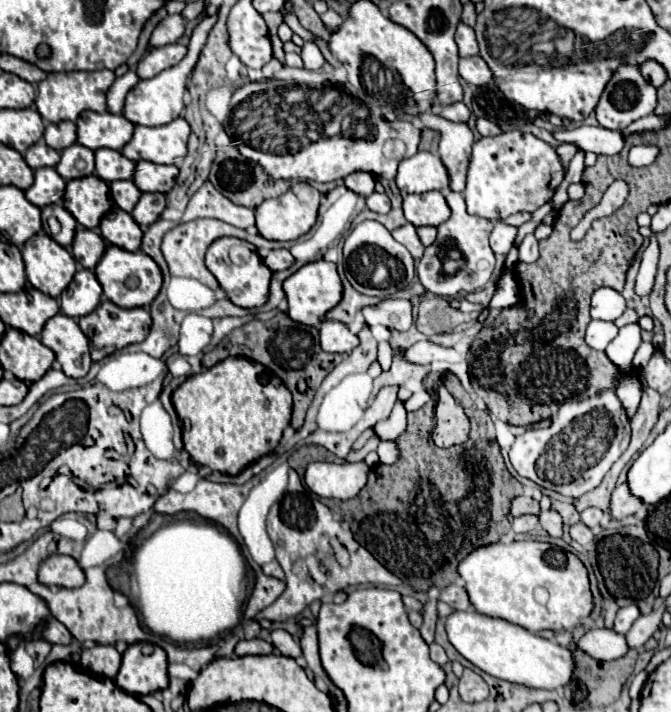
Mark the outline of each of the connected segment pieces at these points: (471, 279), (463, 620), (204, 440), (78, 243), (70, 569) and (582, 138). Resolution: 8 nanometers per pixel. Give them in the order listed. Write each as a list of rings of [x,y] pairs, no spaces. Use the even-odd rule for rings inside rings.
[[[446,190],[444,192],[446,196],[446,202],[452,210],[452,216],[438,226],[438,240],[436,244],[428,246],[424,250],[424,256],[422,260],[418,262],[418,278],[422,282],[422,286],[432,292],[432,294],[438,294],[438,296],[446,296],[446,298],[454,298],[456,294],[466,294],[466,292],[474,292],[478,288],[482,288],[494,274],[494,268],[496,268],[496,260],[494,260],[494,252],[488,244],[488,236],[494,228],[494,224],[486,218],[480,218],[480,216],[470,216],[466,212],[466,202],[464,202],[464,196],[460,192],[452,192],[452,190]],[[452,240],[456,244],[456,250],[462,254],[464,258],[464,264],[458,268],[456,274],[444,274],[442,272],[442,266],[444,266],[444,250],[446,250],[446,242]]]
[[[452,612],[446,618],[446,632],[448,640],[466,660],[470,660],[474,666],[478,666],[494,678],[544,690],[562,688],[574,678],[576,662],[574,654],[568,648],[544,640],[506,620],[490,618],[478,612]]]
[[[230,356],[216,366],[190,376],[184,384],[180,384],[172,394],[172,404],[176,408],[178,418],[182,420],[182,442],[190,458],[196,464],[208,466],[214,472],[236,476],[254,460],[274,452],[284,428],[290,424],[292,394],[282,384],[282,380],[262,364]]]
[[[78,228],[72,244],[72,252],[78,264],[82,264],[88,270],[94,270],[100,258],[106,252],[106,242],[102,240],[100,234],[88,230],[88,228]]]
[[[48,556],[40,564],[38,580],[46,586],[60,586],[60,588],[78,588],[86,582],[86,574],[80,564],[72,556]]]
[[[580,126],[576,130],[560,130],[552,134],[560,142],[570,142],[580,150],[594,154],[618,154],[626,144],[626,136],[622,132],[602,126]]]

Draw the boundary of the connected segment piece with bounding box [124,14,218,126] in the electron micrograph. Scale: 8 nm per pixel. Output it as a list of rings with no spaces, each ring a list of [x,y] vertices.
[[[218,14],[214,16],[206,16],[198,22],[198,26],[194,28],[192,32],[192,38],[190,38],[190,44],[188,44],[188,54],[184,56],[184,60],[164,72],[160,72],[160,76],[154,76],[152,80],[140,80],[126,96],[126,104],[124,104],[124,116],[132,122],[132,124],[142,124],[142,126],[164,126],[172,120],[176,120],[182,110],[184,110],[184,92],[186,92],[186,80],[188,80],[188,74],[192,72],[196,60],[198,60],[198,54],[202,50],[202,46],[206,44],[206,38],[208,38],[208,32],[212,30],[212,26],[216,24],[216,18]]]

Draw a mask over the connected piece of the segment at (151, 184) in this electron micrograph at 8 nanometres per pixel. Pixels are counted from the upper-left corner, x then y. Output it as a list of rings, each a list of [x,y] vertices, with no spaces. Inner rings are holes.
[[[140,160],[134,172],[134,184],[142,192],[160,192],[168,194],[176,184],[178,168],[176,166],[160,166],[154,162]]]

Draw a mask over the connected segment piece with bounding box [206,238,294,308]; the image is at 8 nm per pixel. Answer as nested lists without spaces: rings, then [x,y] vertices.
[[[218,238],[216,242],[212,242],[212,246],[206,252],[206,268],[216,276],[216,280],[220,282],[222,290],[226,292],[226,296],[240,308],[260,308],[266,304],[268,300],[268,284],[272,278],[272,270],[286,270],[294,264],[294,258],[288,250],[272,250],[264,260],[258,256],[254,246],[244,248],[244,254],[236,260],[230,258],[230,250],[234,246],[234,238]]]

